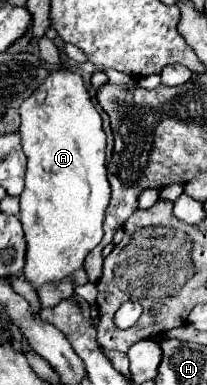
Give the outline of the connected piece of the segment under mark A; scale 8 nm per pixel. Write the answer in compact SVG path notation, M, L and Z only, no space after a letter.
M65 68L49 70L45 82L41 82L41 86L21 104L19 114L19 136L23 152L27 154L25 190L21 192L19 212L19 220L27 238L27 260L23 274L35 284L35 288L43 286L45 282L57 284L67 276L73 276L75 286L83 285L88 282L88 276L83 270L83 260L103 238L103 212L109 204L111 194L105 166L103 120L91 102L83 78Z

